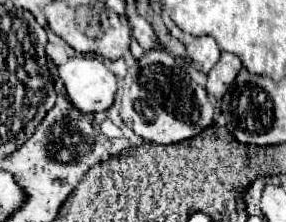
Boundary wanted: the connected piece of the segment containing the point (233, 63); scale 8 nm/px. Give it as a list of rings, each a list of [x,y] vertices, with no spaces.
[[[221,52],[219,62],[213,66],[213,70],[207,76],[207,92],[215,98],[223,98],[239,70],[243,68],[241,60],[231,52]]]

